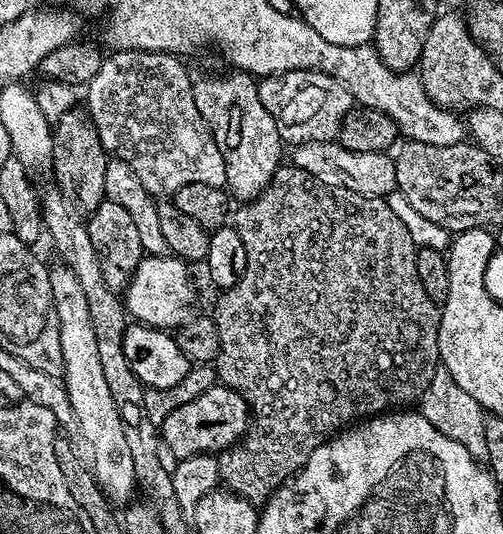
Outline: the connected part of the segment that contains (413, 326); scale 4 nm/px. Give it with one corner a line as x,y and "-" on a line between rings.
280,165
276,169
271,180
268,181
266,189
256,197
256,199
248,199
238,204
239,208
234,208
233,211
233,226
237,234
241,237
241,241
245,241
245,269
241,273
241,277
236,283
222,292
223,295
215,303
215,312
213,318
217,325
217,337
219,338
219,353
217,356
217,379
222,386
233,389
234,391
247,402
247,410
249,412
249,430
242,440
233,447
228,447
226,451
218,452
217,458
219,460
219,477
225,484
226,490
234,491
235,494
241,496
249,502
262,505
270,499
272,493
284,483
290,480
295,472
299,471
305,465
305,461
309,461
309,457
313,453
313,449
317,449
322,443
327,442
336,433
344,430
345,425
354,424
356,421
362,421
368,417
374,417
380,413
386,412
388,409
403,409
408,405
418,404
419,400
423,398
425,389
429,389
431,378
435,372
435,368
439,363
439,325
436,319
437,305
429,297
429,293
425,293
425,289
421,289
421,281
417,281
417,265
415,264
415,252
417,246
410,235
410,230
401,223
401,214
398,210
394,211
389,204
385,203
382,198
372,198
369,195
362,195
361,193
351,192
349,189
343,187
334,187
333,185
323,184
321,181
315,179
308,172
303,171
294,165

